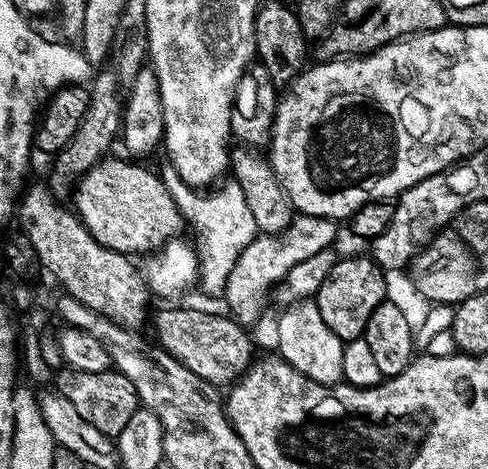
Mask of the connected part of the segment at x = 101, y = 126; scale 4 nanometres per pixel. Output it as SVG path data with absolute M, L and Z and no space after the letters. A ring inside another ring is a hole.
M112 69L101 70L90 83L90 105L86 109L86 117L78 125L74 137L70 137L68 144L56 152L51 160L52 172L48 175L46 186L57 200L64 201L75 188L78 180L101 159L109 154L108 151L115 144L120 132L120 121L122 118L122 95L116 92L118 82L116 72Z

